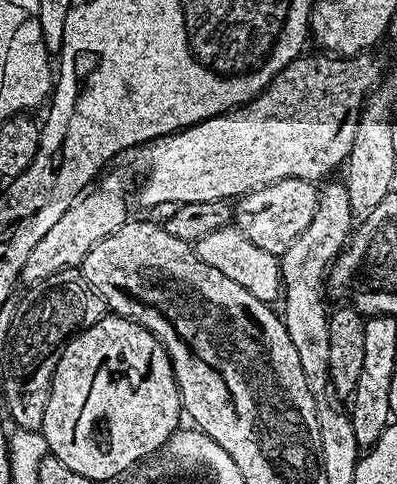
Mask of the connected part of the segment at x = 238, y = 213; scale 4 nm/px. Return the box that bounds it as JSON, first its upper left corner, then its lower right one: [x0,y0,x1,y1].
[234,178,318,258]

